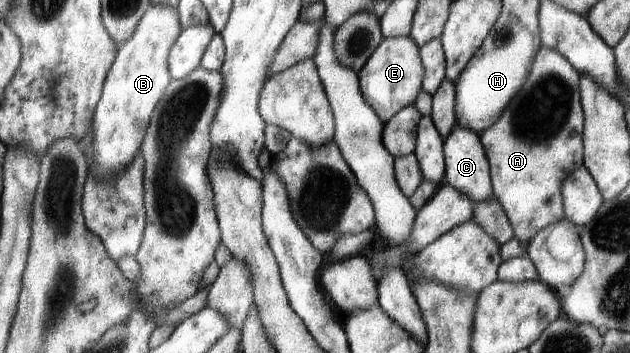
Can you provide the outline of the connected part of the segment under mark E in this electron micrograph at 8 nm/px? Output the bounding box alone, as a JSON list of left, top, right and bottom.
[360,36,424,123]

